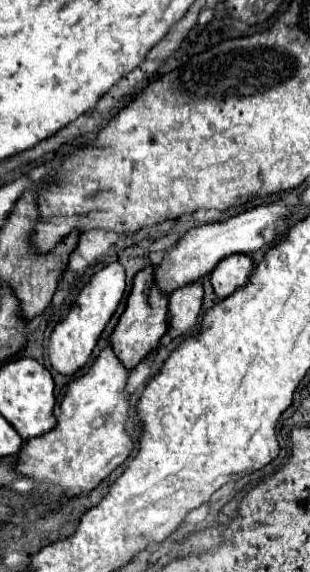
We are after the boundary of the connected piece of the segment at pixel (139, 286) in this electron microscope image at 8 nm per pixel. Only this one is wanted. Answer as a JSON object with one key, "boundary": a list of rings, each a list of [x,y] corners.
{"boundary":[[[148,265],[144,271],[140,271],[134,277],[134,287],[130,291],[130,297],[126,301],[126,309],[118,319],[118,325],[114,327],[110,345],[114,355],[124,363],[126,369],[134,369],[150,351],[154,351],[166,333],[166,313],[168,313],[168,297],[154,287],[154,267]]]}

